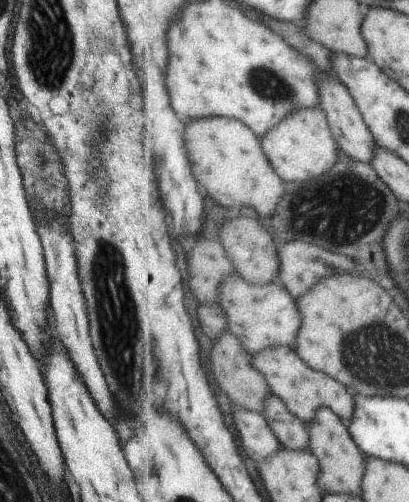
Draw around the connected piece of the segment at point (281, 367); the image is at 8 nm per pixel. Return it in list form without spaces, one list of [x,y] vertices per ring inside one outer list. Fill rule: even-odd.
[[[273,345],[252,356],[252,366],[263,373],[271,392],[281,397],[290,411],[304,422],[311,422],[319,407],[334,410],[345,422],[352,419],[355,401],[353,392],[326,372],[311,368],[295,348],[287,345]]]

